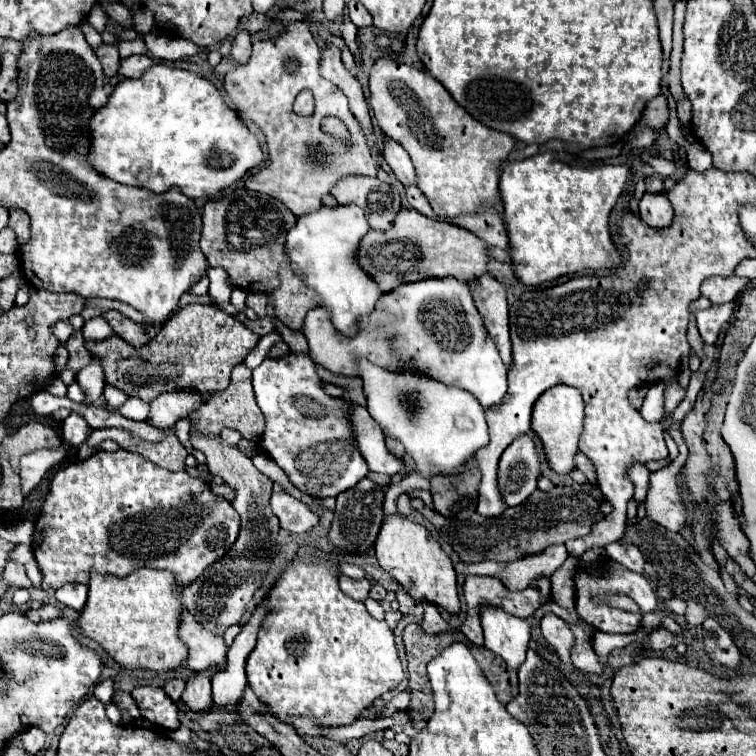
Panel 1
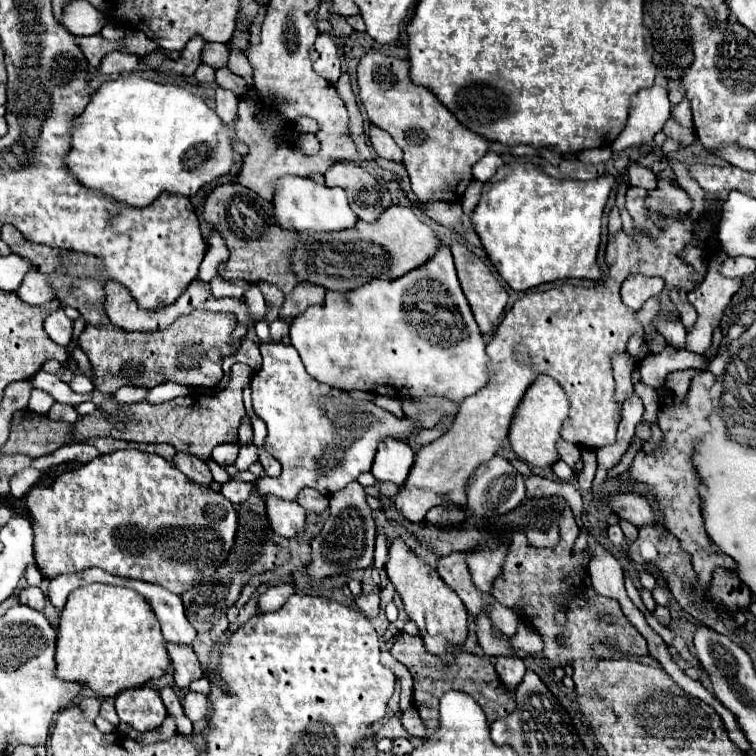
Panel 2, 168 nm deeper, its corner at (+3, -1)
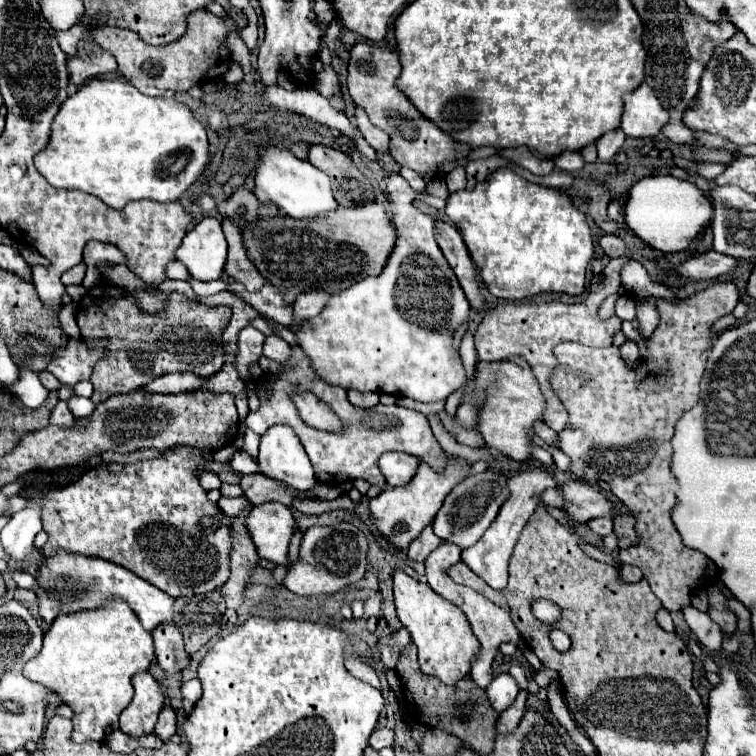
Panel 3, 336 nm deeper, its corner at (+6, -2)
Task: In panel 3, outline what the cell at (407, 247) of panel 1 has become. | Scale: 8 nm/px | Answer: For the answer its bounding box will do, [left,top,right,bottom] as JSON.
[242,203,396,293]

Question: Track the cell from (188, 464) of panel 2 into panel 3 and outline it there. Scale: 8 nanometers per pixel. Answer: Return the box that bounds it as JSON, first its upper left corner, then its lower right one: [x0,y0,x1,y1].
[200,471,222,491]

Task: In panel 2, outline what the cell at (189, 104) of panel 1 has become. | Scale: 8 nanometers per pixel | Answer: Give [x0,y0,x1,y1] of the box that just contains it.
[65,74,235,206]

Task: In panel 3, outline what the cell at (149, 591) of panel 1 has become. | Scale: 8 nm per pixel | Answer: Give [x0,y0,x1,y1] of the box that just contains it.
[22,599,154,743]

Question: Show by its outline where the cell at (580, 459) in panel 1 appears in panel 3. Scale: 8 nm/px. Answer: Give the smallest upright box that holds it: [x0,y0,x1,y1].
[534,421,556,447]

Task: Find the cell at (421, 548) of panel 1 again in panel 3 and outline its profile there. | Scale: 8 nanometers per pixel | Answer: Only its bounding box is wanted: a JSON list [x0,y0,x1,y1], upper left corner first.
[394,571,480,685]

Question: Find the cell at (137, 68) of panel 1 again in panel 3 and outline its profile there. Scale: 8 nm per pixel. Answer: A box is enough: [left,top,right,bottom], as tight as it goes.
[66,41,116,85]

